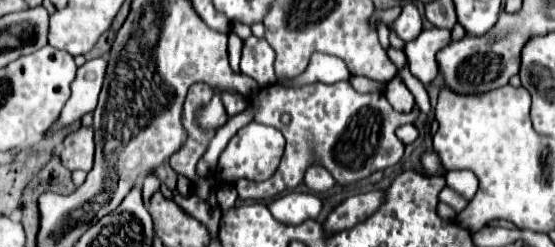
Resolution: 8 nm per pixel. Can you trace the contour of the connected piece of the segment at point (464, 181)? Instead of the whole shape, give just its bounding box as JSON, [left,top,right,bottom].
[445,171,477,201]

